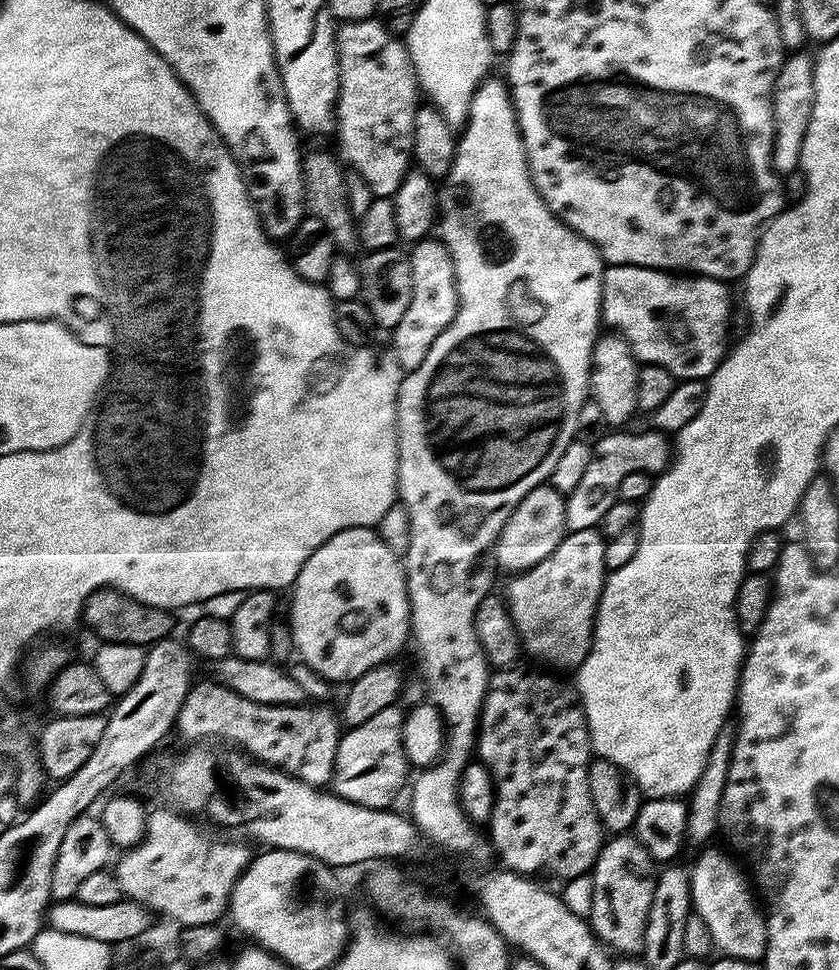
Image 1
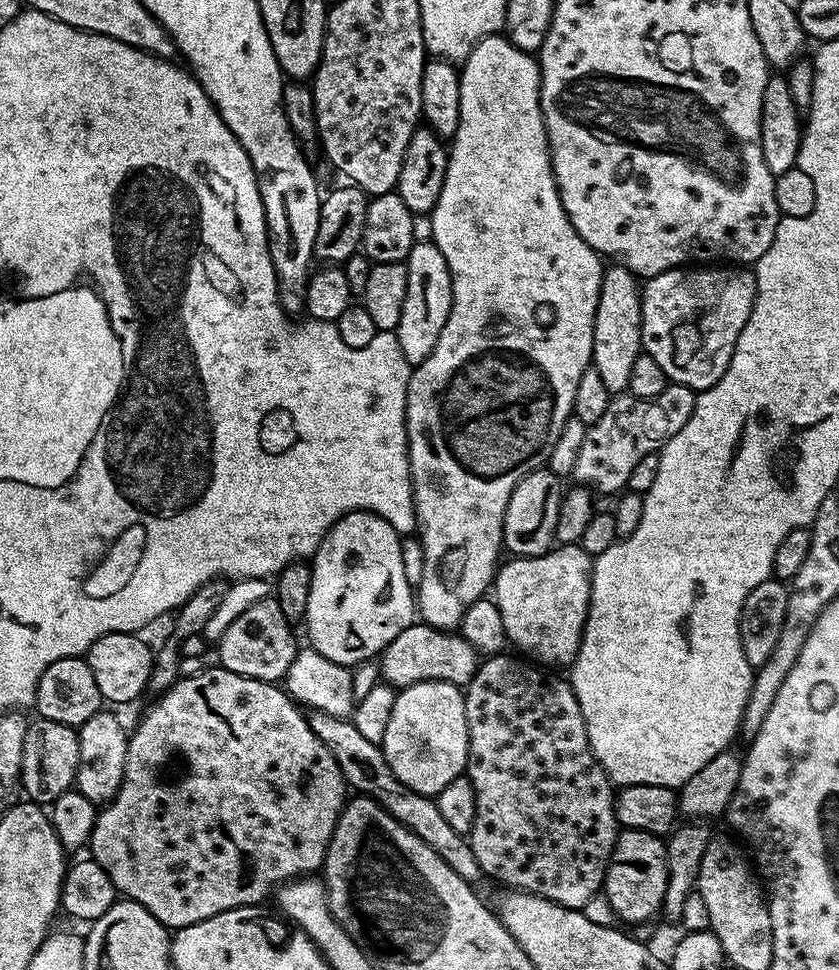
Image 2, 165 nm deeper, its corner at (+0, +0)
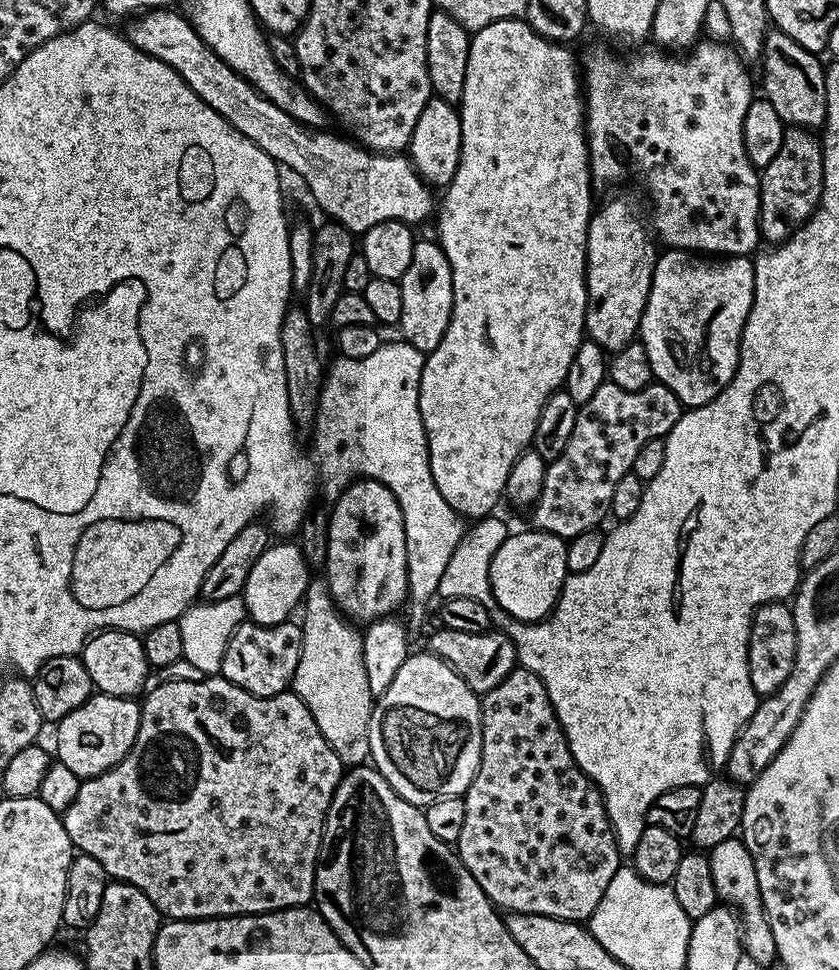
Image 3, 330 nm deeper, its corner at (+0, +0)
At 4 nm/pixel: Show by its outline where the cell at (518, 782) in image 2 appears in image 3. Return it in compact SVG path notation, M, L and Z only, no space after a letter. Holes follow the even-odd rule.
M516 667L510 674L506 674L506 678L502 678L502 682L498 682L498 686L494 686L494 690L483 693L480 701L480 717L482 718L482 758L478 762L478 770L474 774L474 778L470 782L468 791L464 793L464 805L466 806L466 819L462 825L462 834L458 834L454 845L460 861L466 866L466 870L470 870L470 874L474 878L474 882L478 882L478 886L482 886L482 890L486 894L486 898L495 904L497 909L505 910L509 913L521 912L523 916L530 914L542 914L550 918L558 918L559 920L574 920L577 922L586 922L594 914L594 910L598 906L598 902L602 902L602 894L606 894L606 886L610 886L610 878L614 878L614 874L622 867L622 857L620 848L616 845L616 832L612 829L612 823L608 817L608 811L604 805L604 796L600 793L600 788L597 786L587 774L578 766L578 762L574 762L574 754L570 754L570 746L566 742L566 734L562 730L562 726L556 717L554 706L550 702L550 694L546 694L546 686L542 682L542 678L538 678L538 674L534 674L530 670L522 667Z

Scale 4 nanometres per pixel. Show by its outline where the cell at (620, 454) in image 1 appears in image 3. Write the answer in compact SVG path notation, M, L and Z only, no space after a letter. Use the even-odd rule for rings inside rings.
M513 531L498 547L490 562L490 588L504 615L525 622L540 622L556 607L556 601L564 590L564 582L570 575L566 566L568 546L560 536L531 531Z

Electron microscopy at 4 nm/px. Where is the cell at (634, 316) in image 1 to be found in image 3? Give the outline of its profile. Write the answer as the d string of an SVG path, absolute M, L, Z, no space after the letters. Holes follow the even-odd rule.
M664 250L657 255L638 340L650 358L653 377L666 385L685 409L710 402L734 378L740 364L740 339L752 309L755 269L755 263L746 256L717 258L687 250Z

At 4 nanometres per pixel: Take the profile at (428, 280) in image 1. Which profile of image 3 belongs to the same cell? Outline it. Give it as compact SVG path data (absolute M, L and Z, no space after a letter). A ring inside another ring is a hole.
M420 238L415 241L410 266L400 276L399 282L402 290L402 318L398 325L399 331L404 331L401 332L403 339L407 340L410 346L425 354L433 352L438 342L442 342L442 334L446 334L454 298L450 262L435 239Z

